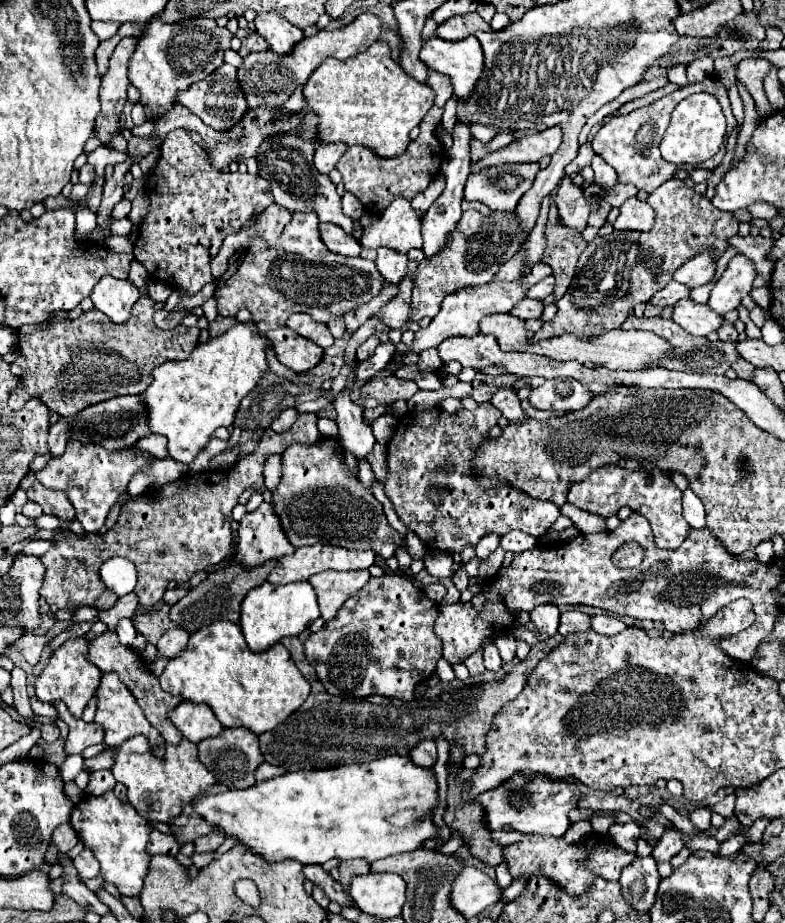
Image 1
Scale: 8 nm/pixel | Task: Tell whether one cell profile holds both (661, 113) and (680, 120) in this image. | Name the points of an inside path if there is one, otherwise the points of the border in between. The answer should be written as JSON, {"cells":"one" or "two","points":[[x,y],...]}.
{"cells":"two","points":[[663,156],[660,151],[660,143],[666,129],[669,127],[671,114],[679,105],[679,102],[696,93],[707,93],[712,96]]}

